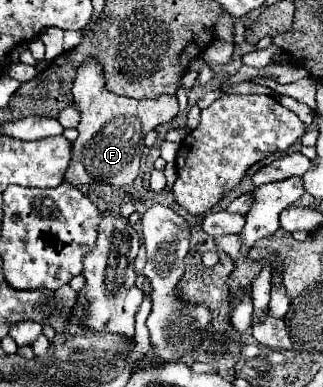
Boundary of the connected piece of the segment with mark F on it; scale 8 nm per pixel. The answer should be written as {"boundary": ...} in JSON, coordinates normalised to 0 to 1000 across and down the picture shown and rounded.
{"boundary":[[[276,145],[245,176],[226,212],[226,253],[251,284],[251,315],[238,326],[245,357],[226,372],[226,408],[207,434],[201,465],[257,481],[269,470],[331,470],[350,481],[393,481],[424,460],[430,413],[443,398],[443,357],[461,336],[529,310],[554,289],[554,258],[542,243],[486,248],[461,258],[412,258],[362,248],[325,222],[319,165]]]}

